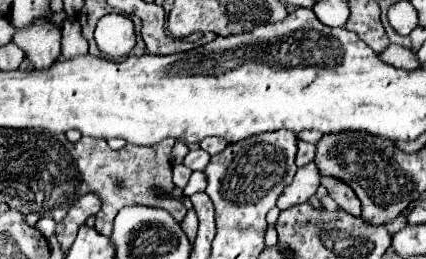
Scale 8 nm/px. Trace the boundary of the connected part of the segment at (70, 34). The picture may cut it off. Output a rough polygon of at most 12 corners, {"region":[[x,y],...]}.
{"region":[[75,18],[61,30],[61,58],[87,54],[87,40]]}

